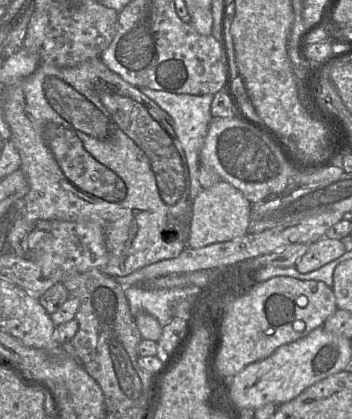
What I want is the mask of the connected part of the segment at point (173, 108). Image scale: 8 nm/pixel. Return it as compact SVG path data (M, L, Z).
M147 87L139 88L148 98L161 107L173 120L176 136L184 150L190 176L189 200L193 202L203 190L199 182L200 150L212 121L211 102L213 95L176 94L167 91L154 90Z

